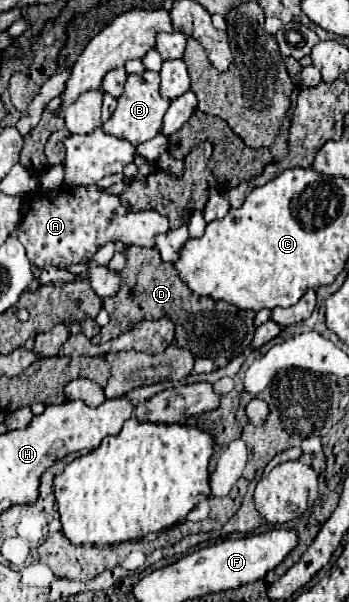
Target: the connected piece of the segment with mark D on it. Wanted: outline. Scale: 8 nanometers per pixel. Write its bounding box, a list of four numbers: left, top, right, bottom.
[91,248,254,366]

